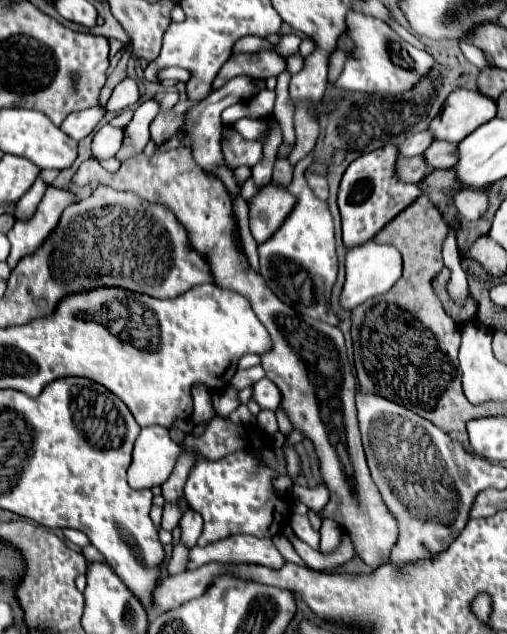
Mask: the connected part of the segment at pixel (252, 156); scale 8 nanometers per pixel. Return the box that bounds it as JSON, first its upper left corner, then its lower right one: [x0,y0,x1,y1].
[221,116,275,170]

